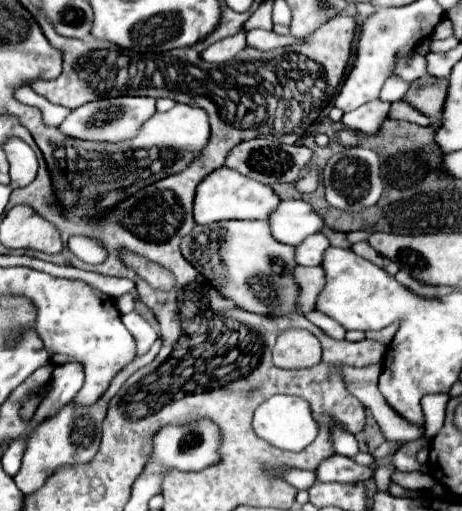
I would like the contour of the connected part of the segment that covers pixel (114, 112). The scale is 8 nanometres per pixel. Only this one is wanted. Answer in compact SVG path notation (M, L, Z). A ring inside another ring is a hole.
M117 96L117 98L103 98L97 102L83 104L59 124L59 130L77 140L97 140L97 142L121 142L121 140L131 140L139 134L141 126L149 116L157 112L155 108L155 98L145 98L145 96Z

